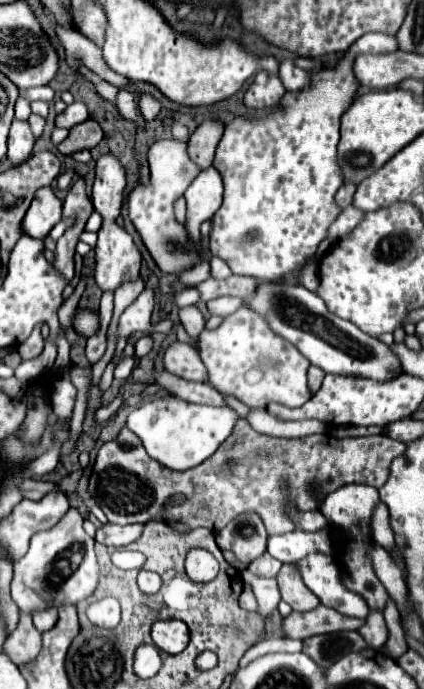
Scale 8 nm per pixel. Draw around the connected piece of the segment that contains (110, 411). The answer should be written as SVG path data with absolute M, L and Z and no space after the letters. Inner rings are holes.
M120 390L117 397L108 406L102 406L95 413L95 420L99 423L105 422L111 418L111 416L118 410L122 405L122 393Z

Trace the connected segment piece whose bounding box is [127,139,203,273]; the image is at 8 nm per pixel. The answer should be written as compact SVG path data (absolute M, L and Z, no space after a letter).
M167 139L167 141L155 141L149 147L147 153L149 169L151 169L151 181L149 185L137 185L127 201L129 207L129 219L135 225L137 233L141 235L143 245L151 253L153 261L163 273L181 273L185 269L193 269L197 263L201 263L201 243L191 239L185 225L175 219L173 205L179 197L183 197L189 183L201 173L201 167L193 163L187 155L187 143Z

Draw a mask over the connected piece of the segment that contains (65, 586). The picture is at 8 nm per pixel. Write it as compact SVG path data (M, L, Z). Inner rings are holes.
M71 507L53 529L33 535L29 551L13 565L15 575L11 581L11 599L19 611L33 615L65 603L77 605L93 595L101 573L93 543L95 541L83 531L83 517L75 507Z

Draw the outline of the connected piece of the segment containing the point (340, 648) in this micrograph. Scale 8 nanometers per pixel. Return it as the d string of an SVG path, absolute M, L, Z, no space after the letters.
M341 631L341 633L329 633L329 635L315 635L303 641L305 653L313 657L321 667L333 665L337 659L341 659L347 653L363 651L369 645L357 631Z

